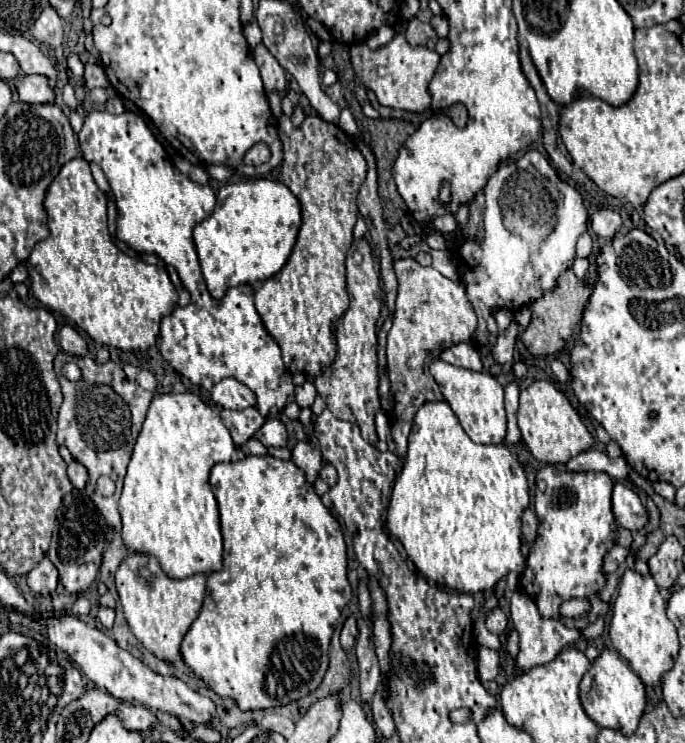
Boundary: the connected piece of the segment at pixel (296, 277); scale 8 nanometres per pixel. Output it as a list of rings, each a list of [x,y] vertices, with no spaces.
[[[287,116],[279,118],[279,138],[283,144],[279,180],[297,196],[303,220],[287,264],[275,276],[265,280],[255,292],[255,308],[267,332],[279,344],[285,366],[291,372],[317,376],[335,358],[337,344],[333,326],[349,306],[349,296],[345,290],[345,256],[353,240],[353,226],[357,220],[355,198],[367,174],[367,164],[355,142],[337,124],[329,124],[319,116],[307,116],[299,128],[295,128]]]

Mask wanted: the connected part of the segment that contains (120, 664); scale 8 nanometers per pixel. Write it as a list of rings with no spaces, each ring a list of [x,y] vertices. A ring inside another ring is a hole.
[[[67,616],[67,618],[59,618],[59,622],[53,624],[51,636],[53,636],[53,642],[63,652],[67,652],[69,658],[83,670],[83,674],[97,688],[107,690],[111,696],[125,700],[125,702],[139,700],[141,704],[145,704],[151,710],[163,710],[177,718],[187,718],[197,724],[211,720],[211,714],[215,710],[213,700],[191,690],[187,684],[183,684],[177,678],[155,674],[141,660],[131,656],[127,650],[119,648],[103,630],[85,624],[83,620],[75,618],[75,616]]]

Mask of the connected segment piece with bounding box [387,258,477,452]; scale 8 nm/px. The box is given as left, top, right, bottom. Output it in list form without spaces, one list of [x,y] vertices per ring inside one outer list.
[[[413,258],[395,260],[395,274],[399,282],[393,324],[387,334],[387,376],[391,380],[391,394],[395,400],[393,424],[397,452],[405,452],[411,422],[425,402],[443,400],[439,386],[427,374],[427,366],[435,356],[459,342],[471,342],[477,328],[475,310],[465,294],[465,286],[445,278],[433,266],[421,266]]]

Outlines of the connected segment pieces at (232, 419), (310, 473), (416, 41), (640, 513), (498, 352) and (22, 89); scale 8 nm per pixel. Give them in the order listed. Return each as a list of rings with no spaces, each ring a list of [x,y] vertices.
[[[245,408],[241,412],[223,410],[221,420],[227,426],[227,430],[231,432],[231,438],[237,446],[251,440],[257,434],[257,430],[265,424],[265,418],[259,414],[257,408]]]
[[[299,442],[295,448],[293,448],[293,462],[305,472],[307,476],[307,482],[315,484],[317,480],[317,474],[323,466],[323,458],[321,458],[321,450],[319,446],[315,446],[313,442]]]
[[[417,18],[409,20],[409,24],[405,28],[405,38],[407,38],[407,42],[411,46],[425,46],[429,50],[433,50],[437,40],[439,40],[435,30],[431,28],[431,24],[425,24],[425,22],[417,20]]]
[[[621,482],[613,486],[613,514],[617,524],[627,530],[641,530],[647,524],[647,510],[639,496]]]
[[[517,320],[511,322],[511,326],[499,334],[495,346],[493,346],[493,356],[499,364],[511,362],[513,350],[515,350],[515,340],[517,340]]]
[[[23,74],[17,82],[17,94],[19,94],[19,100],[27,104],[47,104],[55,100],[53,90],[47,86],[47,78],[39,74],[33,74],[33,76]]]

